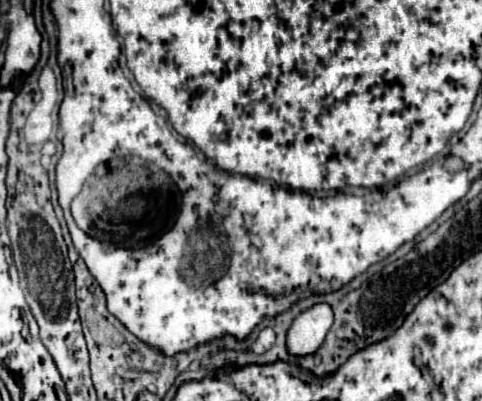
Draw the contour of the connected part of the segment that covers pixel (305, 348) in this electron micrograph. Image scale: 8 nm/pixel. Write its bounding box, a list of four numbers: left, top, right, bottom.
[286,303,334,357]

